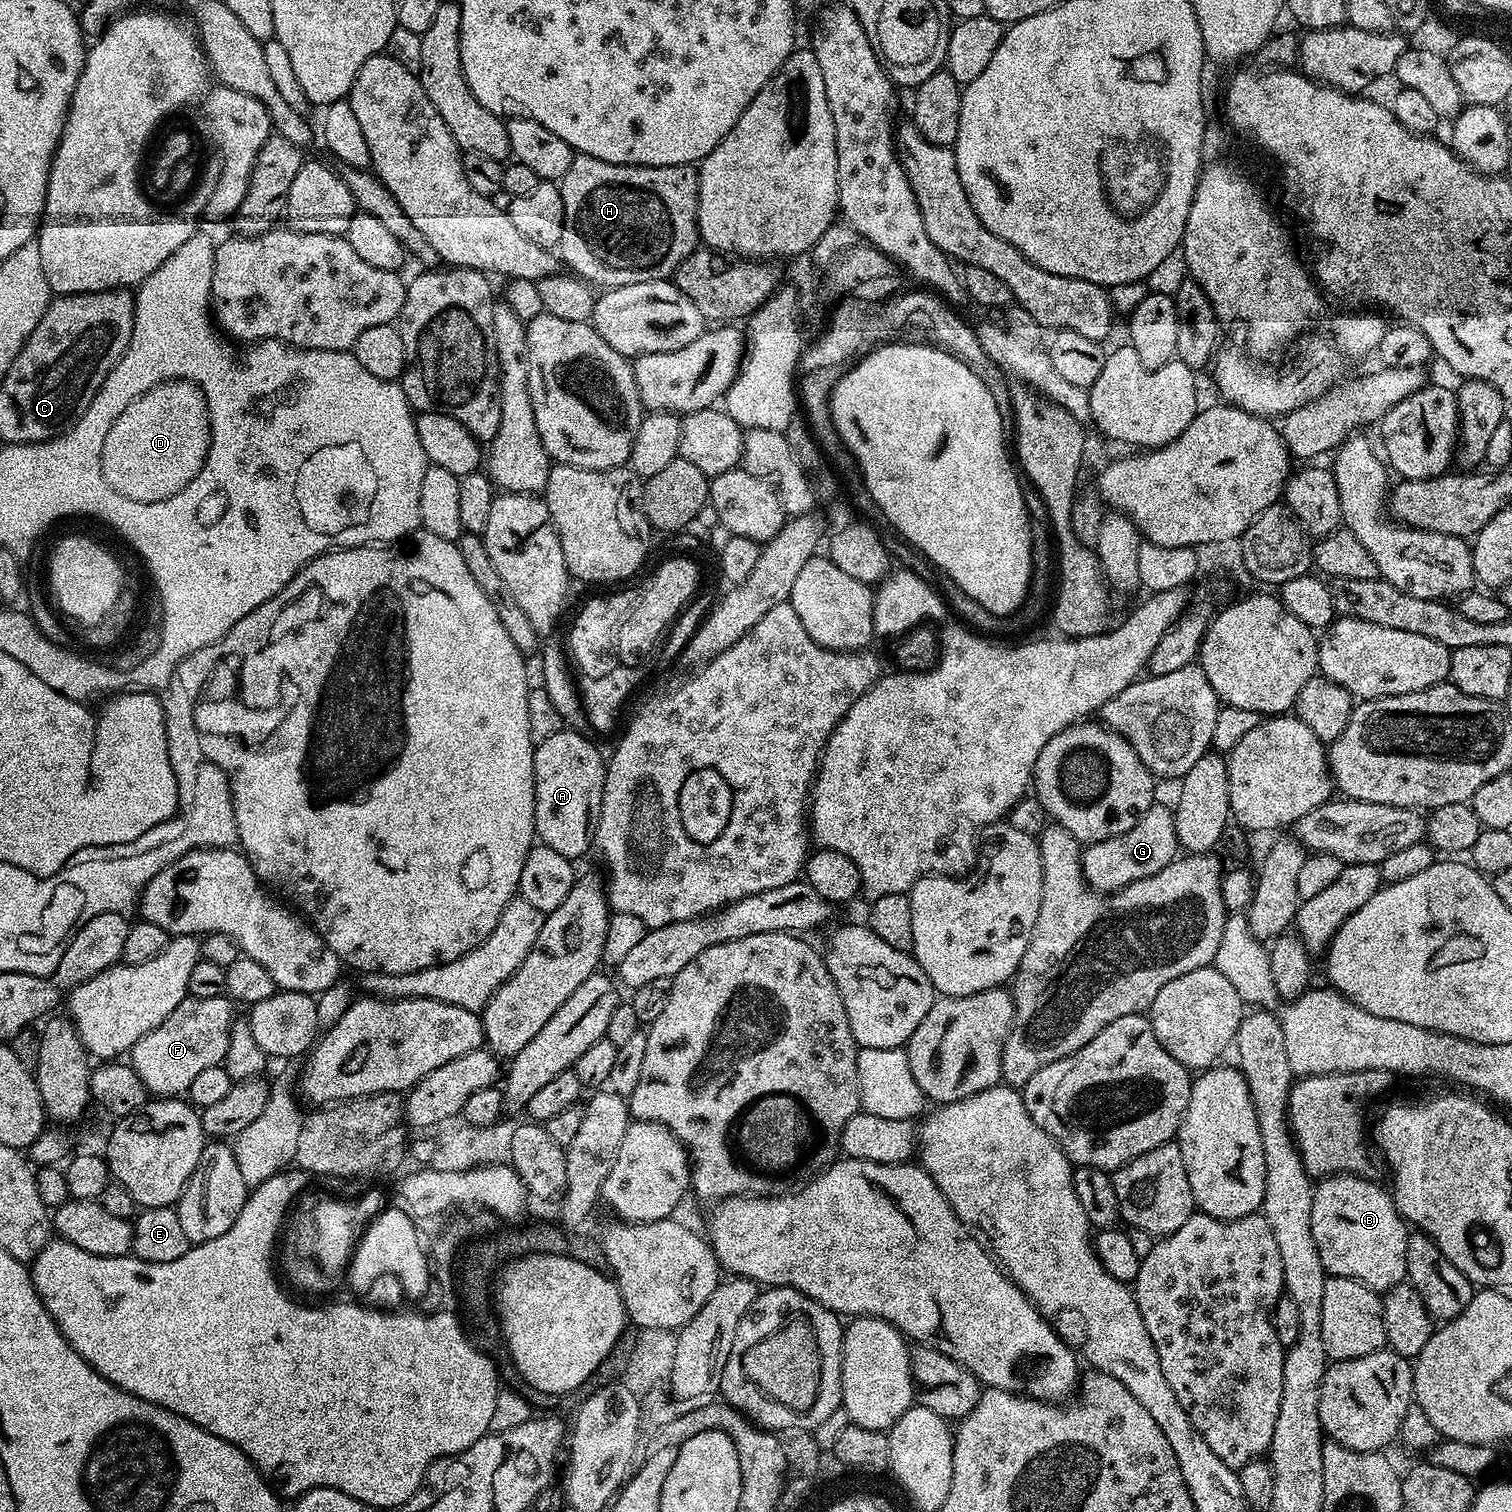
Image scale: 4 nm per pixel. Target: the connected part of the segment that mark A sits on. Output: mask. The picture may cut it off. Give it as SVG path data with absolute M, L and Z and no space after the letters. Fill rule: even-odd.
M565 730L558 734L552 735L550 738L546 738L546 742L535 745L532 753L532 773L534 774L534 822L536 823L536 834L539 843L550 846L550 850L558 850L558 854L562 854L566 859L576 862L579 861L579 856L584 856L593 847L596 838L596 827L598 826L598 818L600 817L600 811L602 810L602 794L604 793L604 774L606 771L605 757L600 757L600 752L591 744L590 741L584 737L585 733L580 730Z

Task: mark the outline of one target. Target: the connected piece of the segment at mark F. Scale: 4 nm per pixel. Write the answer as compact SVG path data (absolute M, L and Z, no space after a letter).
M227 995L218 998L188 996L163 1022L154 1026L154 1030L134 1042L130 1065L153 1097L183 1097L201 1070L224 1063L234 1019L232 1008L233 1001Z

